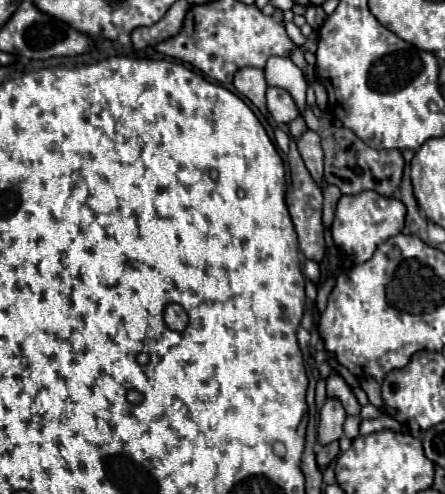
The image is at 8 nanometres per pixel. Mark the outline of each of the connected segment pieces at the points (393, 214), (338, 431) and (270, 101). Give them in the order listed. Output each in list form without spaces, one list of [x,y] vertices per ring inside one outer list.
[[[378,193],[342,195],[334,213],[332,239],[336,247],[340,247],[346,253],[346,257],[350,257],[354,263],[364,263],[374,255],[380,243],[402,231],[404,215],[406,215],[406,207],[398,199],[386,199],[380,197]]]
[[[328,399],[320,411],[320,425],[318,425],[318,443],[322,447],[342,437],[344,419],[346,419],[346,411],[342,409],[340,401]]]
[[[280,87],[266,89],[266,105],[276,123],[290,123],[298,117],[298,109],[294,105],[292,95]]]

